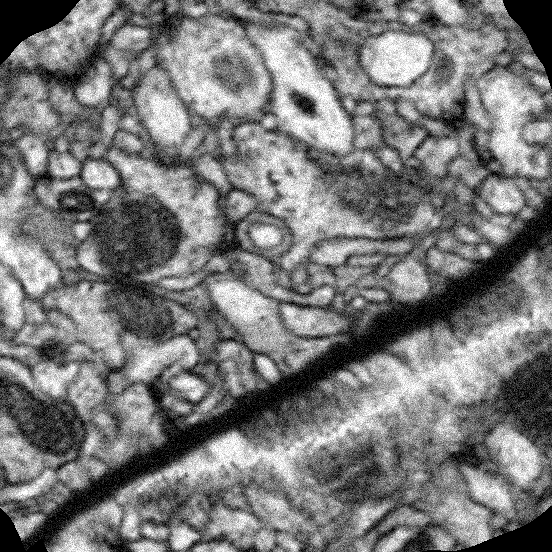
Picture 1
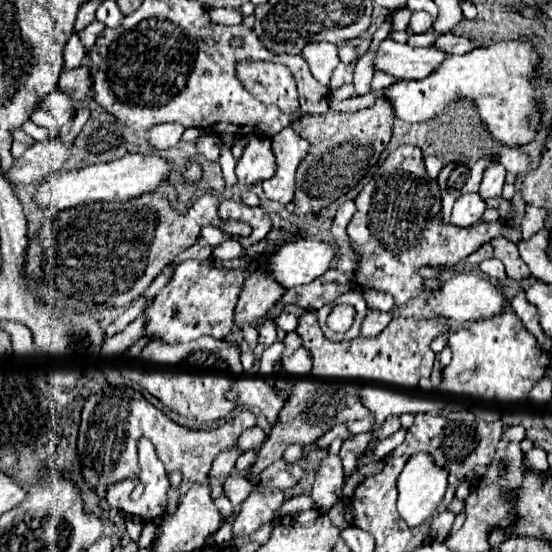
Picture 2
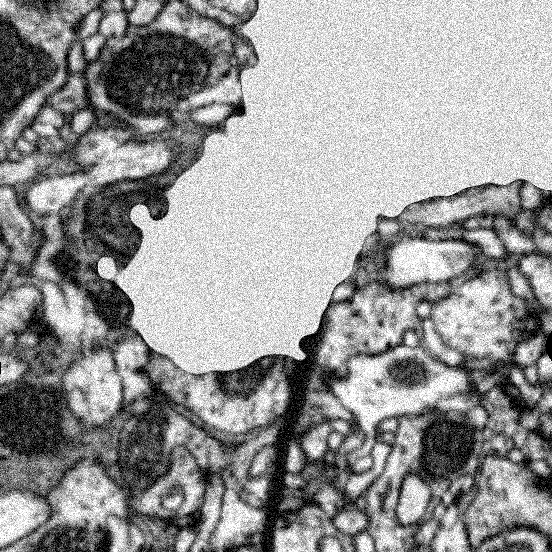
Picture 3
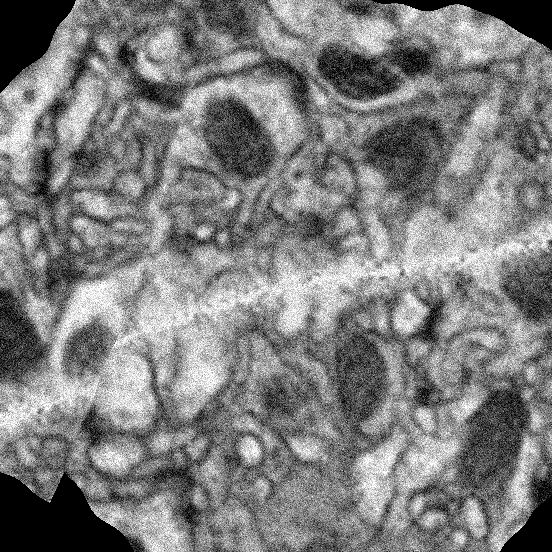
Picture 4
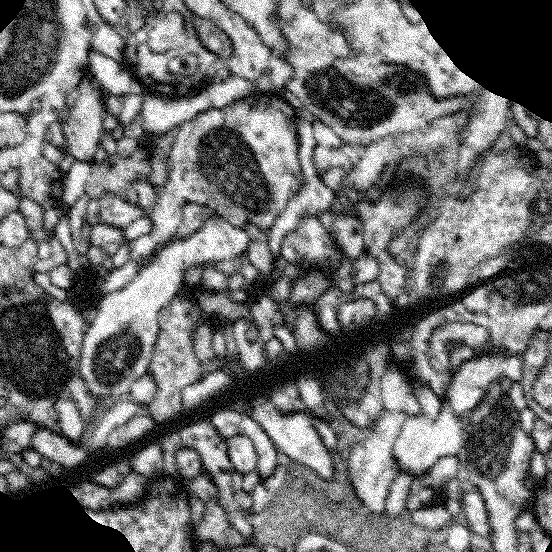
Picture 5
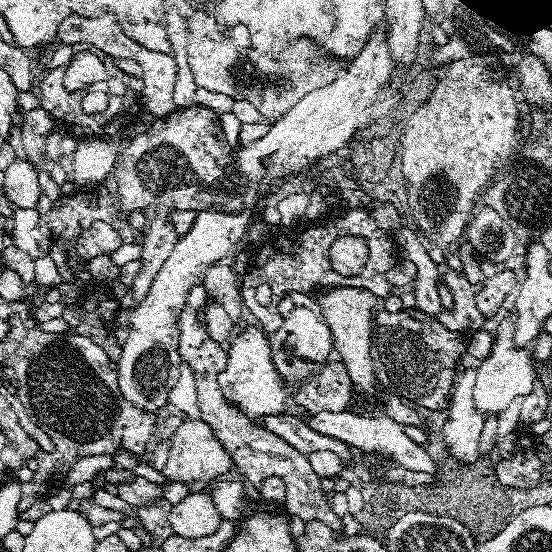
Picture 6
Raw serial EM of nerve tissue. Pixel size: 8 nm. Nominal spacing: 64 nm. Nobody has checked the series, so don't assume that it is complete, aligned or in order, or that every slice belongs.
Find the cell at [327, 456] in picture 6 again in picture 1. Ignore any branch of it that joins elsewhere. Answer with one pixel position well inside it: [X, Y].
[96, 173]

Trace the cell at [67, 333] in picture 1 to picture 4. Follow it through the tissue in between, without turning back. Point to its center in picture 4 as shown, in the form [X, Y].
[401, 406]

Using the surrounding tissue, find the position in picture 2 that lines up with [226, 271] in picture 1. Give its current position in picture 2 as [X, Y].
[329, 268]

